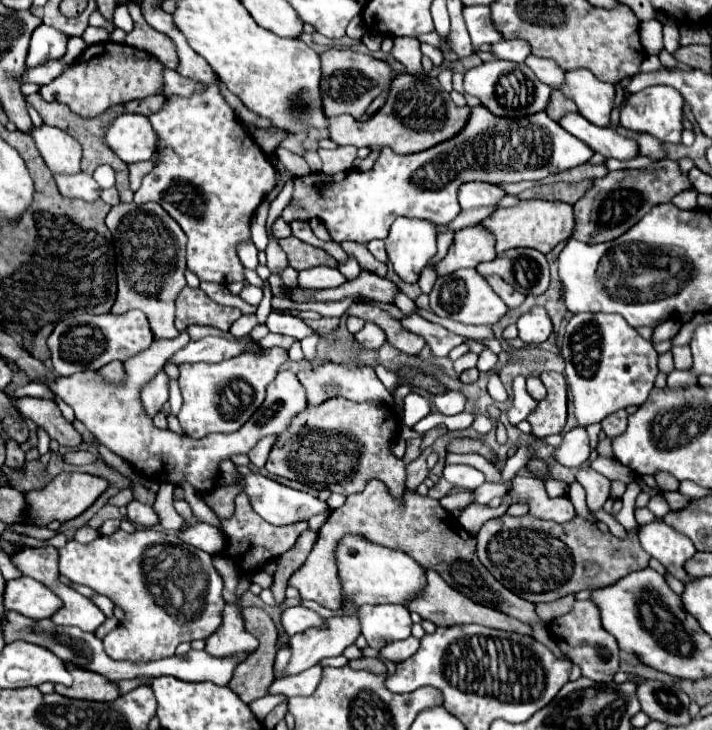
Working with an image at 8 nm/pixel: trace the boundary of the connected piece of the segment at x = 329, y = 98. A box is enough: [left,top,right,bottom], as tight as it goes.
[321,50,391,118]

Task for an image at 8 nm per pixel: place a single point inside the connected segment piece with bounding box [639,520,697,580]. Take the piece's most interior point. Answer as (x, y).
(671, 548)

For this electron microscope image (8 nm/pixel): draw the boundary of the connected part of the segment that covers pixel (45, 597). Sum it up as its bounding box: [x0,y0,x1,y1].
[3,578,61,618]

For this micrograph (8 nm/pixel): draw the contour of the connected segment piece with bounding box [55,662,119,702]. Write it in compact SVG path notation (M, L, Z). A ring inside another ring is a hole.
M65 662L65 666L73 676L73 686L55 684L55 692L59 692L61 696L77 698L77 700L97 700L97 702L113 702L113 698L119 696L117 686L111 684L101 674L83 670L71 662Z

